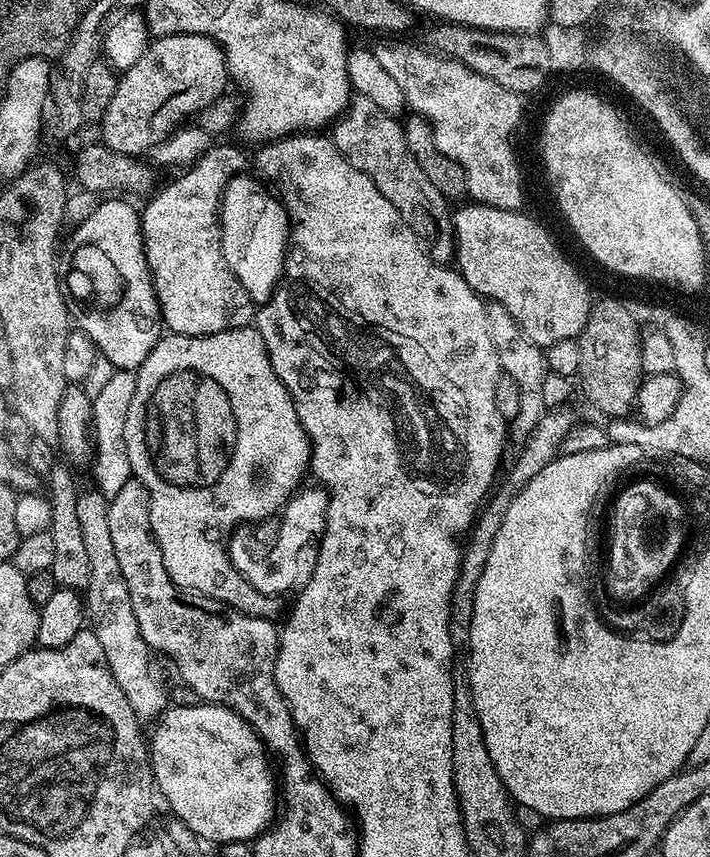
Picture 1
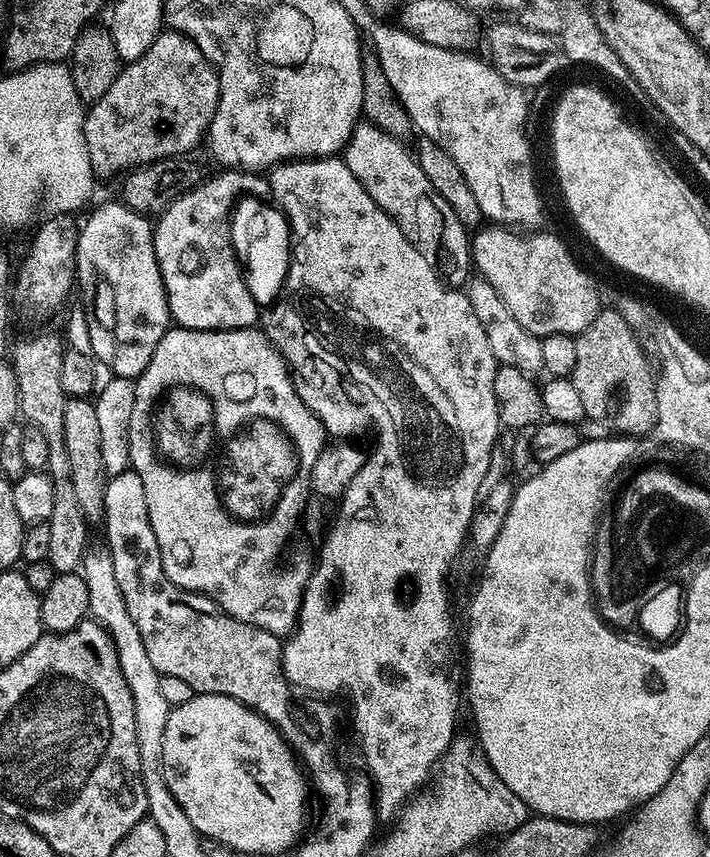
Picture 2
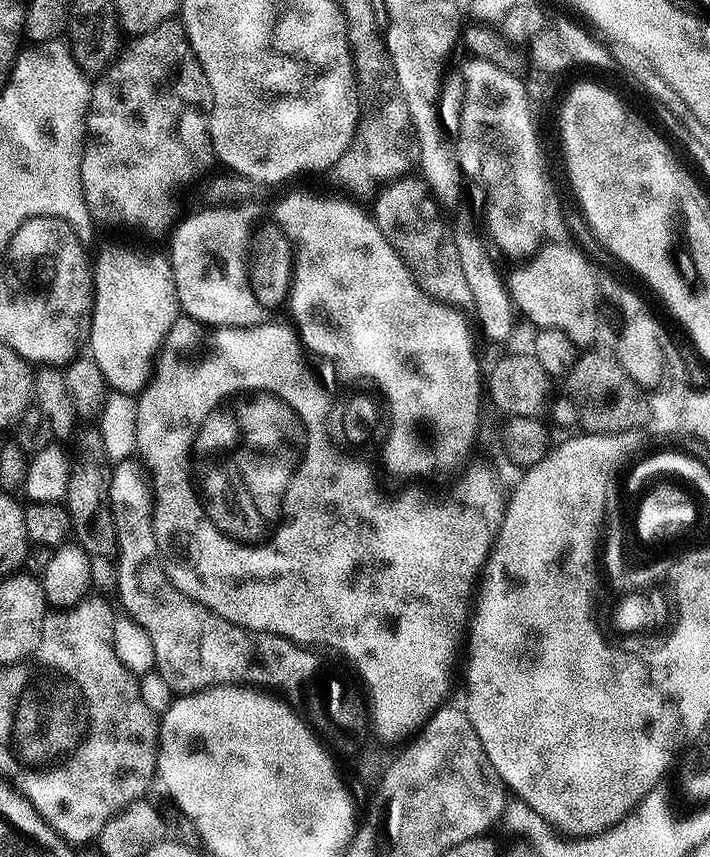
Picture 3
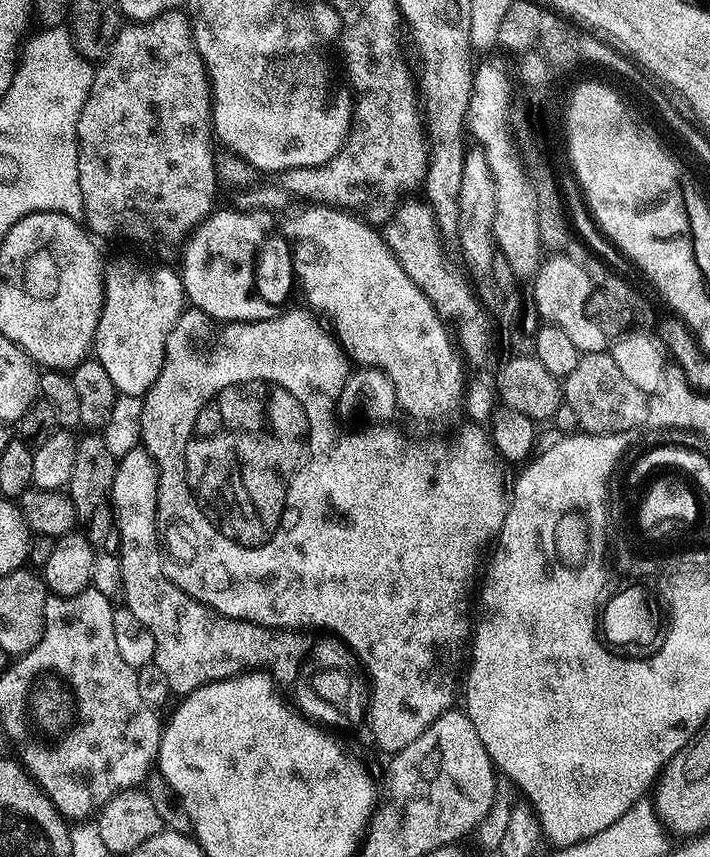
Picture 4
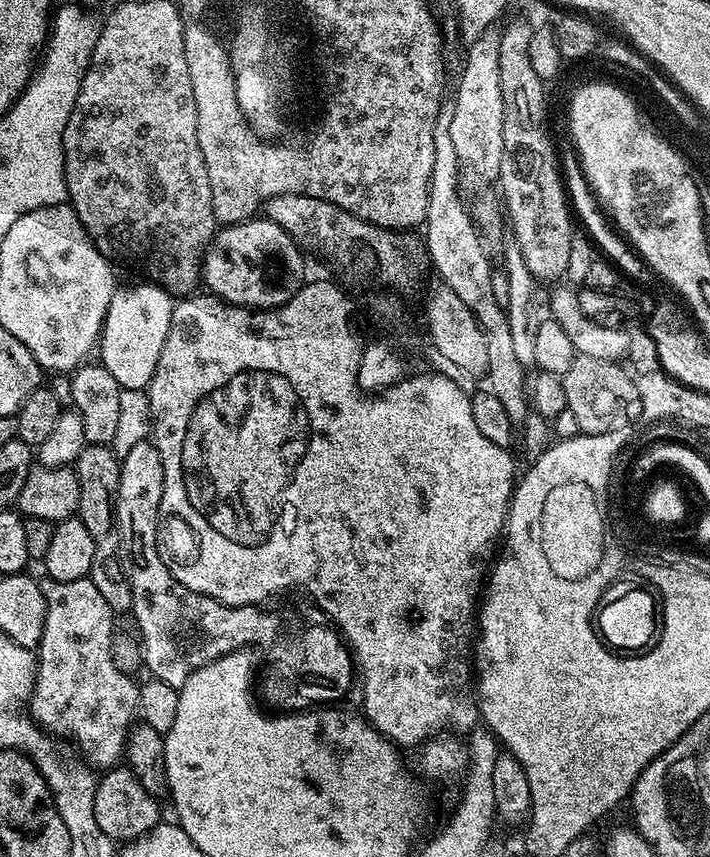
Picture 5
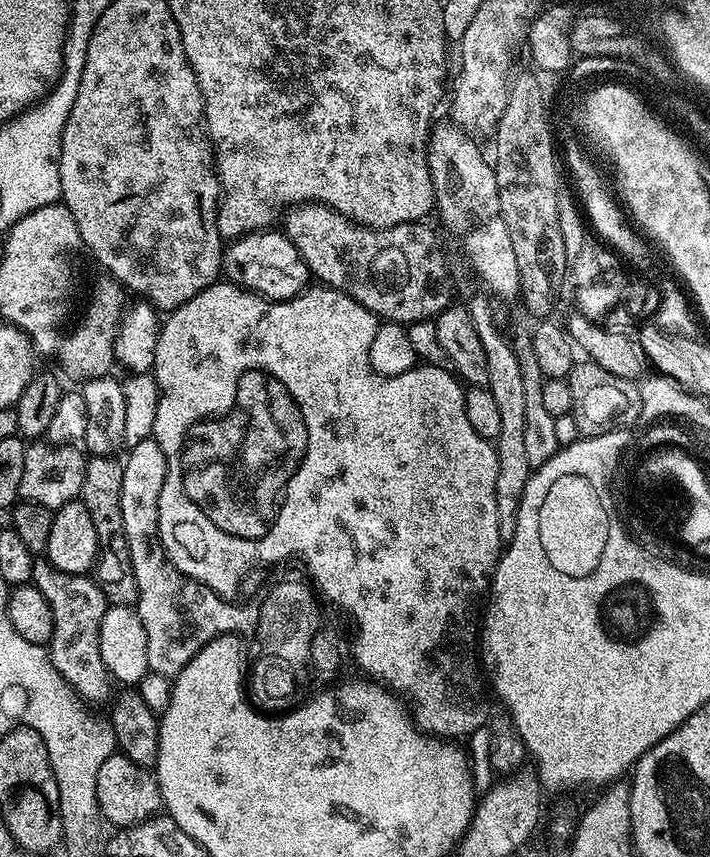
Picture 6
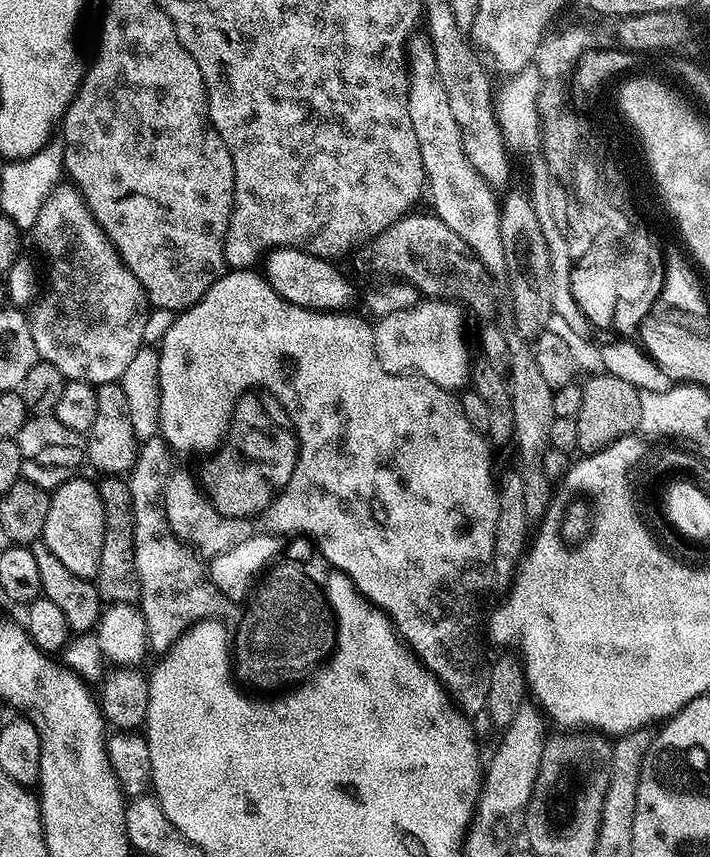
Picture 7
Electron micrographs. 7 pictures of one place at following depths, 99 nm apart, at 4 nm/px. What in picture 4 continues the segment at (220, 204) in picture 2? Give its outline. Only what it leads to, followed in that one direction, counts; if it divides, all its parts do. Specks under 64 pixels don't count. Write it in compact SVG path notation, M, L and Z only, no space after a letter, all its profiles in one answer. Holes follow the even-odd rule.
M213 211L183 245L184 294L195 311L206 313L216 322L269 320L278 315L277 305L266 302L254 286L257 252L269 239L273 217L267 211L233 211Z

